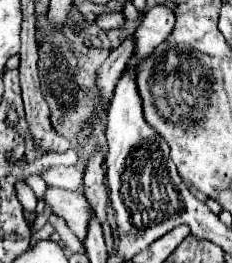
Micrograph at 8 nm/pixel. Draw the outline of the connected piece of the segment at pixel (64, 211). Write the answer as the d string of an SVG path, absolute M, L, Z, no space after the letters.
M47 188L43 194L43 202L51 208L53 214L61 216L65 224L73 230L73 234L83 240L87 234L87 222L91 218L89 202L83 190L63 190L63 188Z

